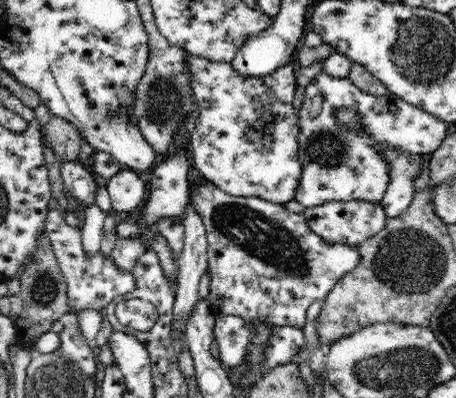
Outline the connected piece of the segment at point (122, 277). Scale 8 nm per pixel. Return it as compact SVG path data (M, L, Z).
M58 210L48 211L46 215L46 235L55 252L65 282L67 283L67 296L69 299L69 311L78 316L84 309L104 310L114 297L134 291L136 280L130 272L120 270L112 257L106 257L102 253L96 253L89 257L84 250L80 230L66 224L65 217Z

